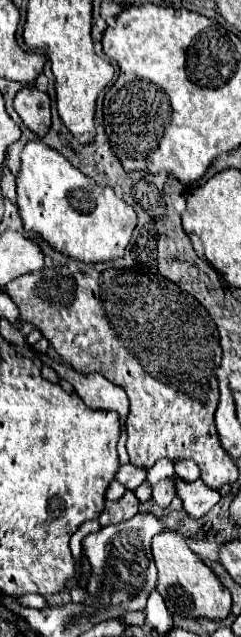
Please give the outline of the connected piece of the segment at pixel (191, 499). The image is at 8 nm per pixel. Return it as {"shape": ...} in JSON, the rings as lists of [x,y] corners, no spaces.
{"shape":[[[182,479],[176,481],[176,495],[184,501],[184,509],[190,517],[206,515],[222,497],[218,491],[204,485],[200,479],[194,483],[184,483]]]}

